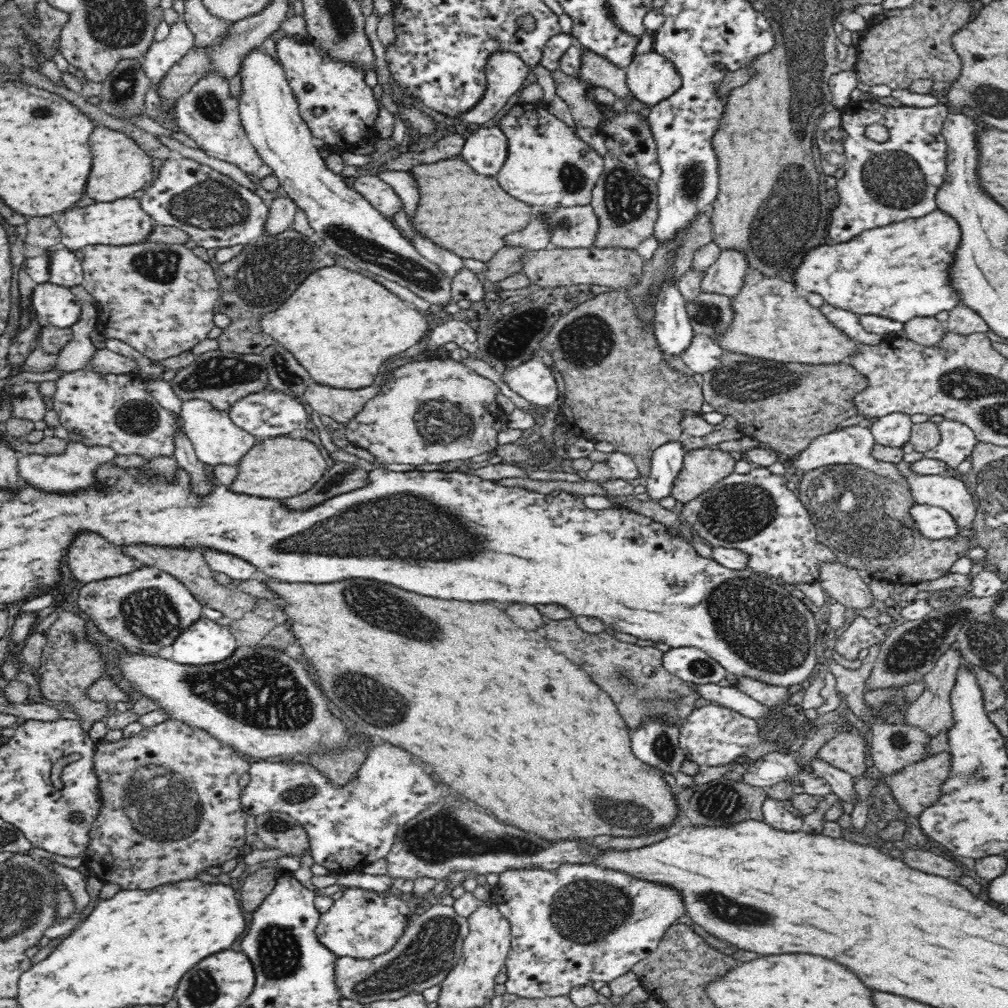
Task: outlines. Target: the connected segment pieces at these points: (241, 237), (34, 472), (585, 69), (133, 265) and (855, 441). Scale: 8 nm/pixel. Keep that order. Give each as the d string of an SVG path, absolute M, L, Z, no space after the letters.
M188 158L164 161L158 176L143 189L142 210L160 226L172 226L185 232L198 246L238 249L263 234L269 208L251 190L225 174Z
M46 426L42 433L45 437L56 437L64 441L65 453L58 456L44 456L42 454L26 454L18 457L19 477L25 486L35 488L48 494L62 494L62 492L74 492L80 488L90 488L96 484L96 470L111 462L115 452L106 446L86 446L79 441L72 441L69 432L62 427Z
M583 47L583 49L580 70L576 77L585 81L590 87L602 86L610 90L616 99L634 101L635 97L626 84L626 69L612 64L612 61L608 61L589 48Z
M143 241L142 243L132 243L124 246L92 245L76 250L74 254L78 258L83 271L84 280L82 285L88 293L98 300L98 304L100 304L100 310L102 310L100 318L104 321L104 326L106 327L106 330L104 330L105 338L122 340L134 348L134 350L139 351L142 356L155 361L188 352L193 346L196 346L197 342L206 339L206 334L215 327L212 323L212 319L215 314L214 308L216 301L220 298L220 284L216 278L216 272L208 262L204 262L204 260L198 258L198 256L194 256L192 251L184 247L183 244L173 245Z
M866 423L837 428L828 434L823 434L814 438L812 442L795 458L791 459L792 465L800 470L809 471L827 464L854 464L860 468L868 469L880 475L897 482L900 486L906 486L909 489L908 479L900 473L896 463L883 462L874 459L870 455L872 445L875 443L873 434L869 431Z

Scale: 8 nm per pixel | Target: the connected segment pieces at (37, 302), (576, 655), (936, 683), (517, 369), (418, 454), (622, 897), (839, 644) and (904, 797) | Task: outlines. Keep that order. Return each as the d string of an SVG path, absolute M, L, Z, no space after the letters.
M49 282L38 284L31 295L33 312L40 324L71 328L81 316L80 301L68 287Z
M545 618L543 627L548 646L588 672L590 678L606 694L610 694L630 730L640 728L648 720L659 720L675 726L679 731L684 720L705 703L694 683L670 674L661 665L664 652L658 649L620 642L604 631L598 634L584 632L573 618L559 621Z
M958 644L950 645L944 650L934 663L932 670L923 676L925 684L924 692L914 701L914 704L909 705L904 710L902 721L905 724L918 728L930 739L941 734L942 730L949 728L953 723L949 696L956 680L956 671L962 662L963 658L961 657Z
M532 358L522 364L505 368L500 378L512 392L537 407L550 408L558 397L556 381L542 360Z
M454 358L412 359L398 366L398 372L392 372L388 384L365 402L363 409L344 425L343 432L350 443L371 452L377 463L418 466L450 460L473 461L493 454L498 446L497 435L507 425L508 417L498 407L497 396L500 393L496 383Z
M566 862L566 864L554 871L528 868L527 870L508 870L499 876L500 882L492 888L490 901L500 909L500 912L509 920L509 925L511 926L510 950L505 960L507 980L504 986L506 987L506 992L516 994L520 998L566 996L575 986L592 986L595 982L606 982L607 984L612 982L612 979L631 971L637 962L643 961L644 958L652 955L666 929L670 924L675 923L674 920L684 914L682 900L674 890L668 890L670 886L644 882L642 879L628 877L628 874L624 874L622 871L608 870L594 866L594 864L570 864Z
M857 615L840 636L836 637L835 649L846 658L855 659L862 648L870 644L882 644L886 629L863 615Z
M948 752L936 754L890 774L885 785L900 811L918 816L940 798L939 786L948 780L948 770Z

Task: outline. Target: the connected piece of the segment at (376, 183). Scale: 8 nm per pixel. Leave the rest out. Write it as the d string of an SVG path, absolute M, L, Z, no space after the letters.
M376 175L356 177L350 187L366 198L384 217L393 216L403 206L393 188L387 182L382 182Z

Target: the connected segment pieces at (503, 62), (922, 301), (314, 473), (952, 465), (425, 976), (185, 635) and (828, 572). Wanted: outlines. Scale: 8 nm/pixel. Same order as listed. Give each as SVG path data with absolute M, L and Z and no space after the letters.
M496 50L488 56L485 75L487 88L484 98L466 112L460 120L472 127L478 127L490 118L494 118L500 110L517 99L518 90L528 76L529 65L512 50Z
M931 212L922 218L910 218L891 225L863 230L844 244L836 242L814 246L812 250L806 250L804 258L800 258L800 266L792 270L790 280L796 286L796 290L818 294L824 298L826 304L854 312L858 317L871 314L904 324L917 317L936 317L938 312L949 311L960 305L958 295L948 288L948 274L944 272L948 270L958 240L958 224L942 212Z
M286 435L257 440L236 466L238 474L229 489L234 494L248 494L270 500L284 500L308 492L328 470L315 443Z
M944 420L935 424L940 433L940 442L923 453L932 460L946 465L946 474L957 469L959 464L971 460L972 452L979 440L976 433L962 422Z
M436 902L423 914L415 915L404 929L403 935L398 938L390 950L374 958L335 958L335 985L344 998L354 1000L360 1004L374 1001L394 1000L409 992L421 992L440 984L460 960L464 938L467 937L469 926L467 918L456 914L451 906Z
M202 616L188 625L171 645L154 654L184 664L203 665L230 657L237 646L227 626Z
M838 559L819 562L817 582L829 597L848 608L866 608L874 598L868 585L860 580L858 569L849 567Z

